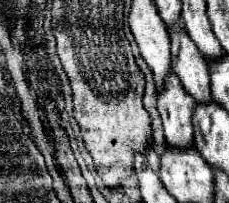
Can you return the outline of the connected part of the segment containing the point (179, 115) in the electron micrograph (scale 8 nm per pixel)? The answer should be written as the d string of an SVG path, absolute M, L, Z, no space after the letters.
M178 76L170 78L170 86L166 86L166 94L158 98L158 112L164 124L164 136L170 148L188 150L194 146L194 100L182 90Z

